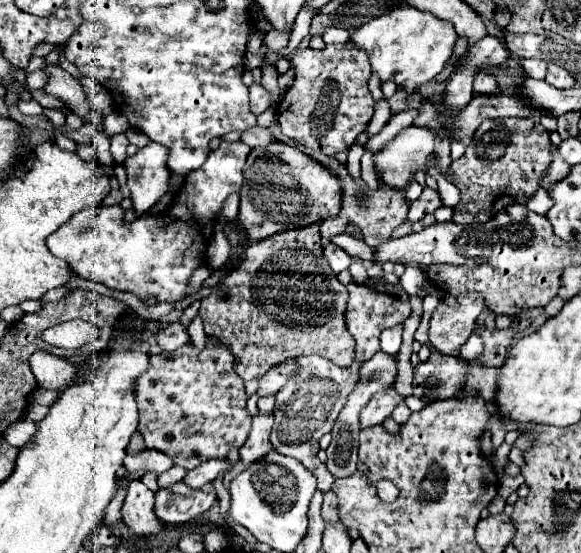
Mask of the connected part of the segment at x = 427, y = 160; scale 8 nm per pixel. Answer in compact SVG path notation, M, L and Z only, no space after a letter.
M409 126L409 128L401 130L393 140L385 142L379 152L375 152L373 170L375 170L377 180L391 186L391 188L407 190L409 184L415 182L417 172L427 172L431 164L439 170L439 160L437 160L437 152L435 152L435 138L437 138L437 134L427 126L425 128Z

